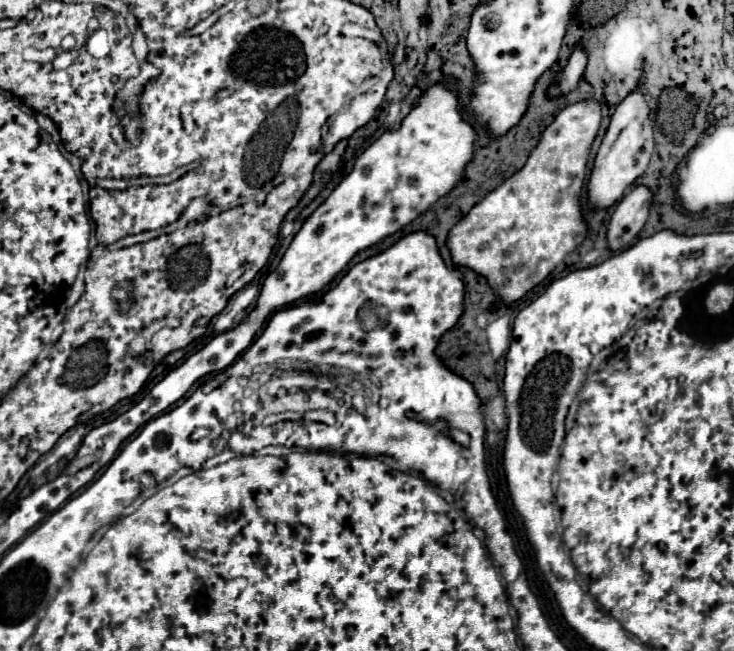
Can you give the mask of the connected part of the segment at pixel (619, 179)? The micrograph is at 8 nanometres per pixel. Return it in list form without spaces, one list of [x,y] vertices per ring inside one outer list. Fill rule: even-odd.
[[[642,81],[640,87],[616,107],[616,113],[612,115],[608,131],[596,153],[594,167],[588,179],[588,207],[590,209],[598,211],[598,209],[612,207],[616,201],[622,199],[626,189],[646,171],[650,155],[654,151],[654,137],[652,137],[648,115],[650,115],[650,109],[644,101],[644,81]]]

